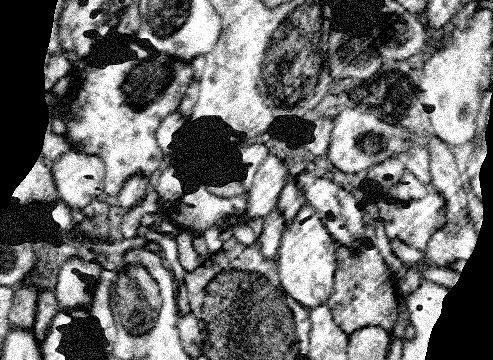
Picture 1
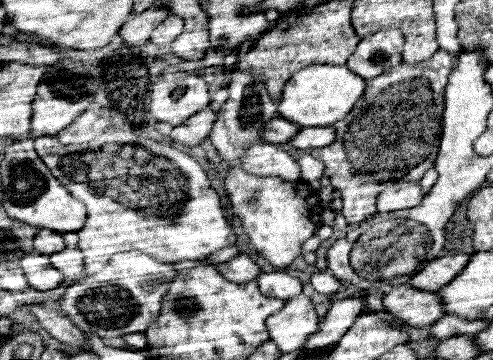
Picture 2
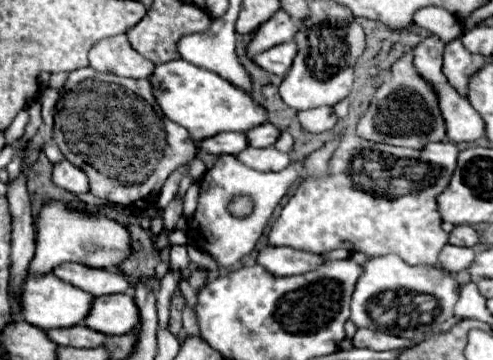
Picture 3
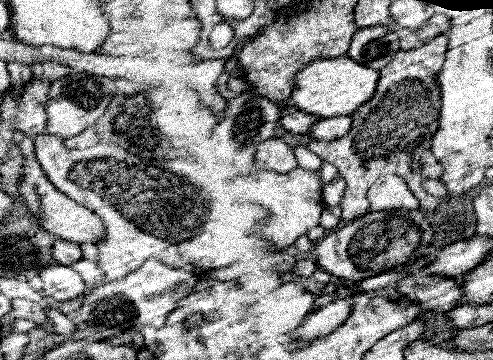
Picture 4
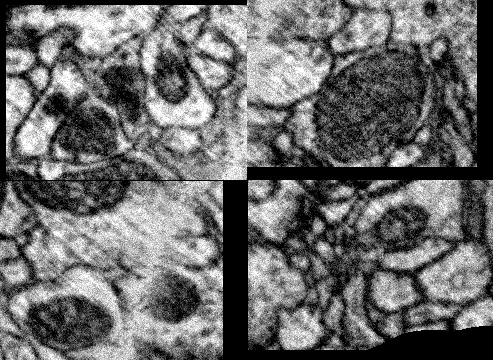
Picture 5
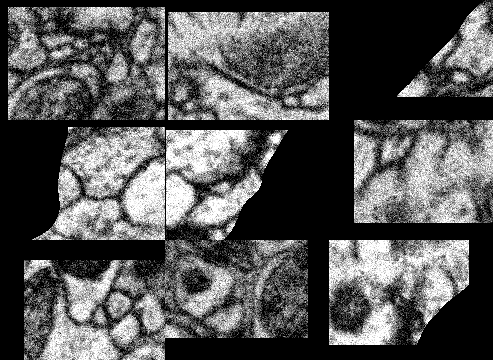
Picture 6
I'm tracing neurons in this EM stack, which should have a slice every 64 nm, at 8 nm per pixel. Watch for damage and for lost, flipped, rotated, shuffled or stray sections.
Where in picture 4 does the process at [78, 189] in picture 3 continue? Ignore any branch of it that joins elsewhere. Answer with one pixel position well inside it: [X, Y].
[390, 193]

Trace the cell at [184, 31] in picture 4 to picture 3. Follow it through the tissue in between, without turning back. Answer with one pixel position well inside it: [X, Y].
[278, 61]

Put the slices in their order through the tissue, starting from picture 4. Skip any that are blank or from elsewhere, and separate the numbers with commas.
4, 2, 6, 1, 5, 3

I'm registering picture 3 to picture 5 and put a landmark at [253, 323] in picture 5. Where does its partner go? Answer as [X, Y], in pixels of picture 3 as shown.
[244, 346]

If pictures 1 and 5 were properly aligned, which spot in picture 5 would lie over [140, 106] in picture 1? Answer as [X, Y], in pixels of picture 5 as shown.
[188, 292]

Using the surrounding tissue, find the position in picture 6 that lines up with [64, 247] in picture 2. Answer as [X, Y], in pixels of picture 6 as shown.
[111, 326]

